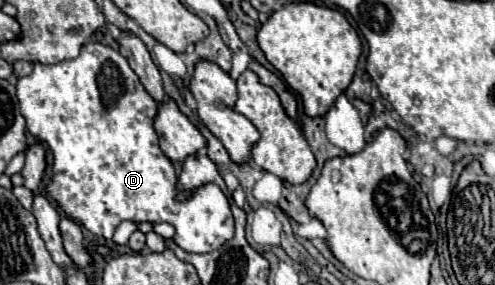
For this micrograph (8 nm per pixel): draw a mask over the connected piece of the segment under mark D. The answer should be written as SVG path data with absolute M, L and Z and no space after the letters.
M90 42L82 46L80 56L74 60L64 60L54 66L36 64L28 76L16 82L16 94L28 132L42 140L50 148L54 158L54 174L44 192L62 208L62 212L70 220L76 220L76 224L84 226L94 236L112 240L116 226L124 220L136 224L168 222L176 228L174 242L182 250L192 254L218 250L226 240L234 236L234 218L230 204L216 184L202 186L186 202L176 200L176 170L174 164L162 154L158 146L158 134L154 132L154 112L158 112L158 104L148 96L138 76L128 66L128 60L118 50Z

